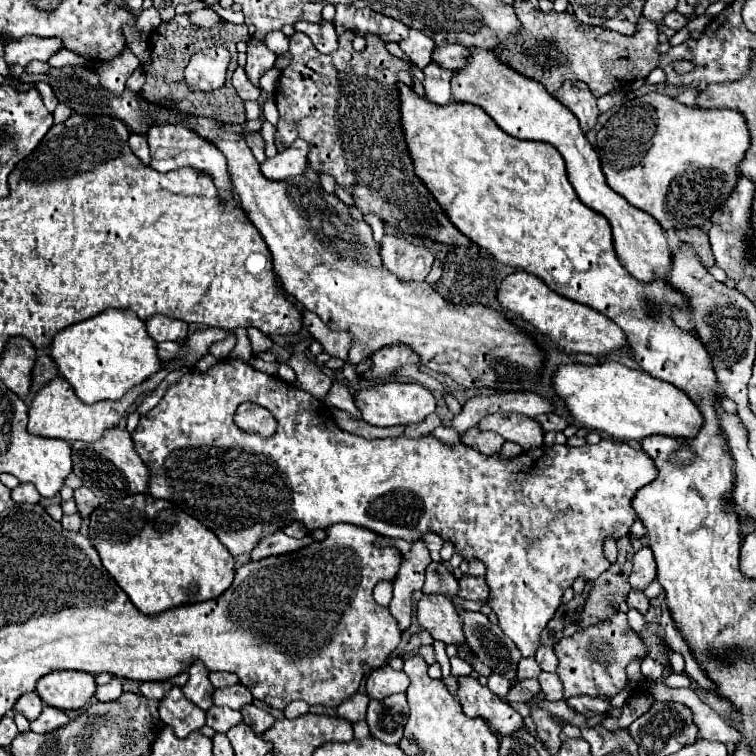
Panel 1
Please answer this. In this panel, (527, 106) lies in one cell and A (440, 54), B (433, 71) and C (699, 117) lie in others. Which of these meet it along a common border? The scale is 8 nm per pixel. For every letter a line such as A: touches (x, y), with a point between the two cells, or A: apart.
A: touches (464, 62)
B: touches (450, 85)
C: touches (622, 195)

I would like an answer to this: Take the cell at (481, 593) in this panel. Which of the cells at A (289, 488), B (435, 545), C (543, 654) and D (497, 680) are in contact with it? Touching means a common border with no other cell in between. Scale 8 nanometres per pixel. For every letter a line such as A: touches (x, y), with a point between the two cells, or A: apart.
A: touches (487, 586)
B: apart
C: apart
D: apart

